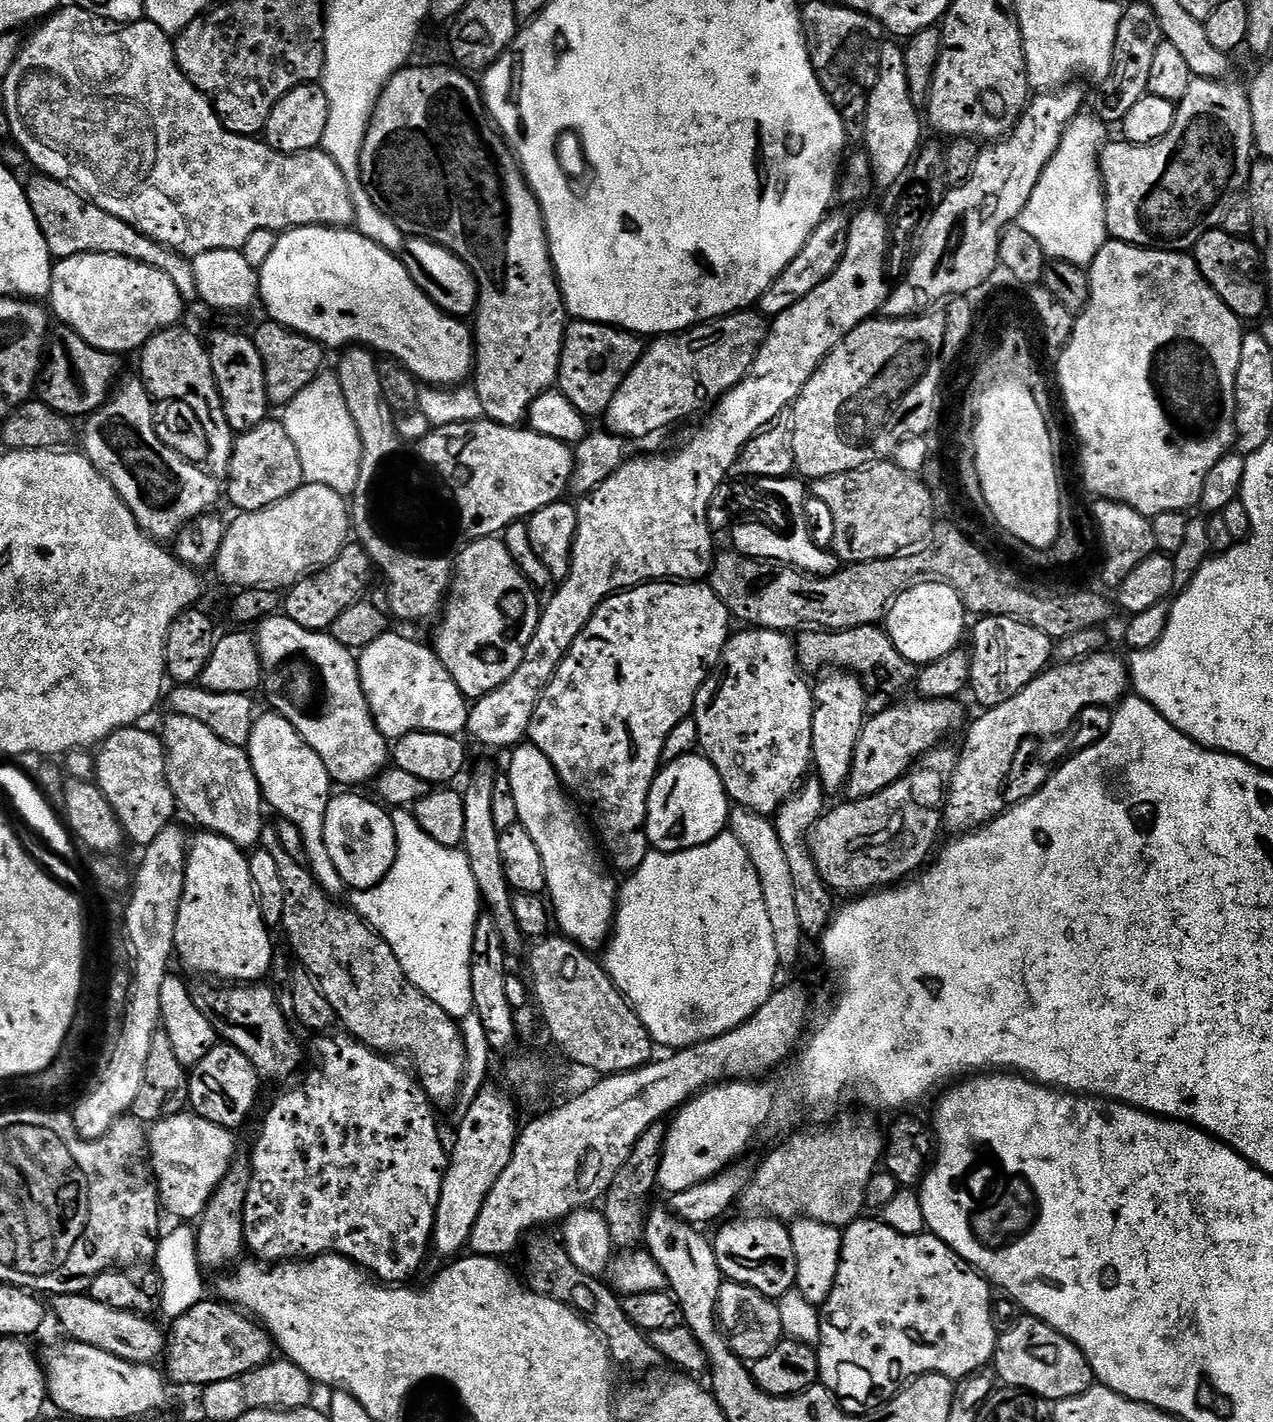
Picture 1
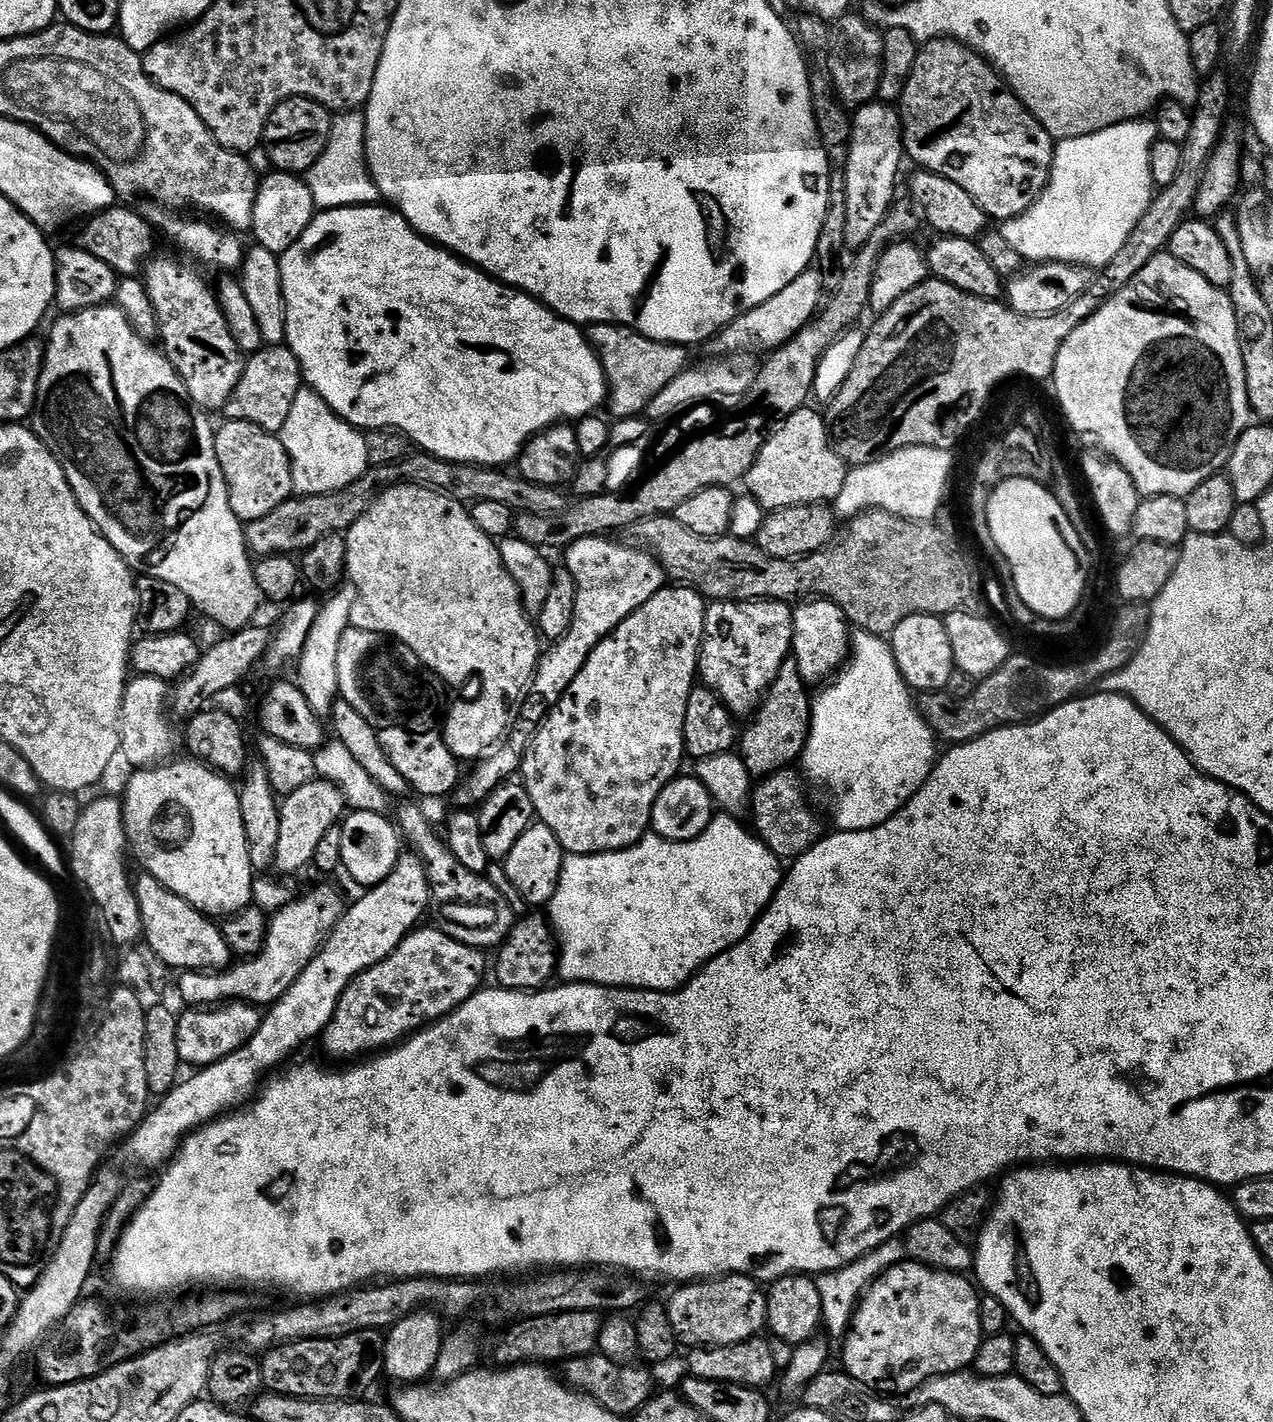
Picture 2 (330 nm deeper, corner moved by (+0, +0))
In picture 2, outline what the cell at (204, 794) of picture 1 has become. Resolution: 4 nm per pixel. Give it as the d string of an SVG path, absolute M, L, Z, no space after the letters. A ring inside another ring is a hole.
M136 676L129 679L124 688L120 711L120 752L133 764L133 769L150 768L177 755L178 732L172 729L173 721L166 711L169 700L169 685L156 676Z

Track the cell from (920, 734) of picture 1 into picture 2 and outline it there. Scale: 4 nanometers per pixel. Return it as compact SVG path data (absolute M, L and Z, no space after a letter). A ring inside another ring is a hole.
M781 770L763 777L753 787L750 795L753 824L751 827L755 835L759 836L761 842L784 862L795 861L822 839L820 820L808 809L808 804L804 801L804 792L800 789L801 777L793 772Z

